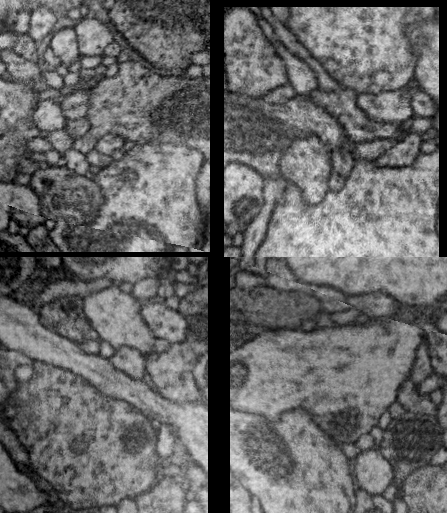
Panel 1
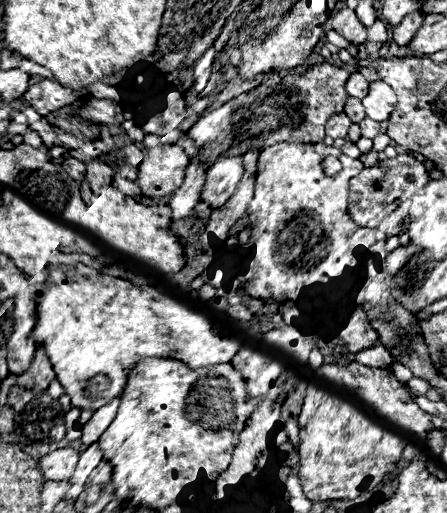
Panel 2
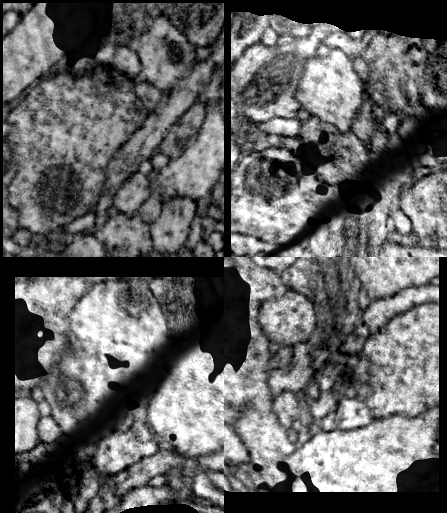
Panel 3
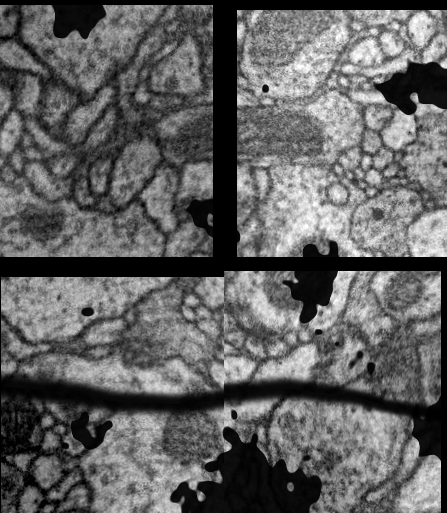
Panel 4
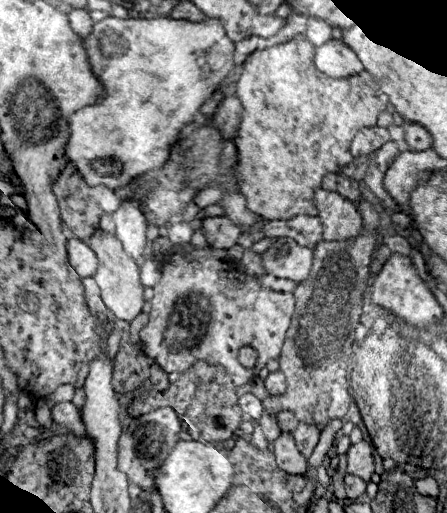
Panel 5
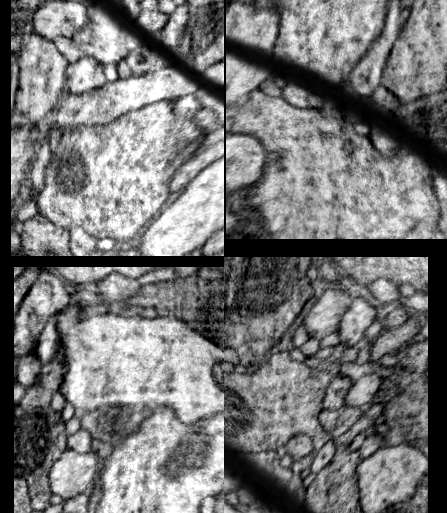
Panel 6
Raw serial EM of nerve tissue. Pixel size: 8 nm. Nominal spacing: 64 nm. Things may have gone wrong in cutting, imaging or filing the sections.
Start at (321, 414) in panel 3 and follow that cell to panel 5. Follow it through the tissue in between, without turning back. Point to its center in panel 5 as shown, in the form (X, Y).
(401, 176)

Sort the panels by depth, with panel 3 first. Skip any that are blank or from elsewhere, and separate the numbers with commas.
3, 6, 1, 5, 4, 2

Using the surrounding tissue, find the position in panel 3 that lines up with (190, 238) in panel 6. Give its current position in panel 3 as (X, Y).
(12, 48)

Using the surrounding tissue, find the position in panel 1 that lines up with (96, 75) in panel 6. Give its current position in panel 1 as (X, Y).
(122, 359)

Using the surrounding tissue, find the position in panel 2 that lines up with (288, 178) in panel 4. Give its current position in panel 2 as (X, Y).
(276, 157)

